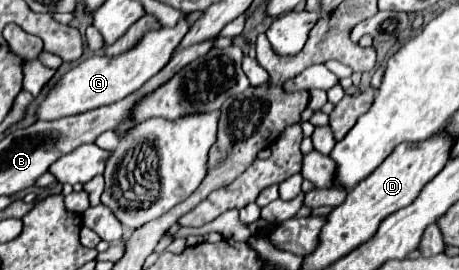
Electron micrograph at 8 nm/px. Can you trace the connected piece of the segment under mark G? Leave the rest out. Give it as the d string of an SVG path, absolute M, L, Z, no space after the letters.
M181 20L181 24L173 28L161 28L161 32L149 32L137 44L137 48L131 48L125 52L125 56L117 58L107 58L107 56L91 56L83 60L79 66L71 68L61 80L49 90L45 100L37 108L37 118L39 120L57 120L63 116L73 116L77 112L87 112L105 104L113 104L117 100L123 100L131 92L139 90L151 76L155 76L169 60L181 38L187 34L189 24Z

